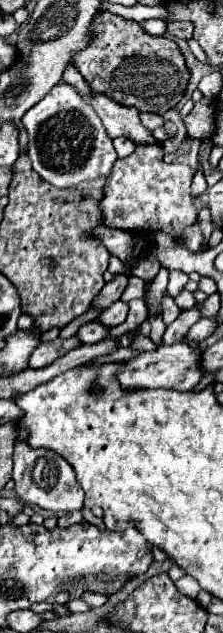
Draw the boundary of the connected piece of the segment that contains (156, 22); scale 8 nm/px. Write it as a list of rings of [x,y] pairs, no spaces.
[[[151,19],[151,21],[143,21],[141,27],[149,33],[149,35],[165,35],[167,33],[167,25],[161,19]]]

